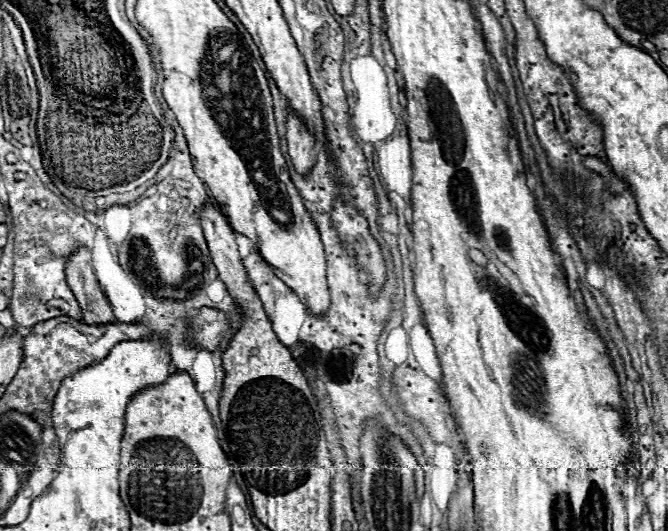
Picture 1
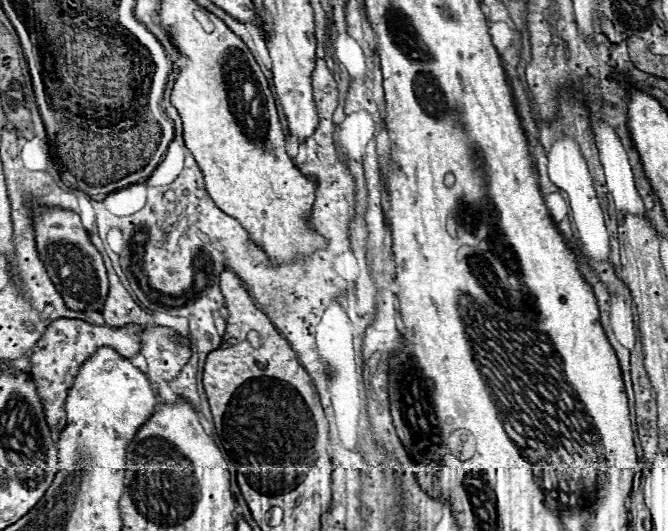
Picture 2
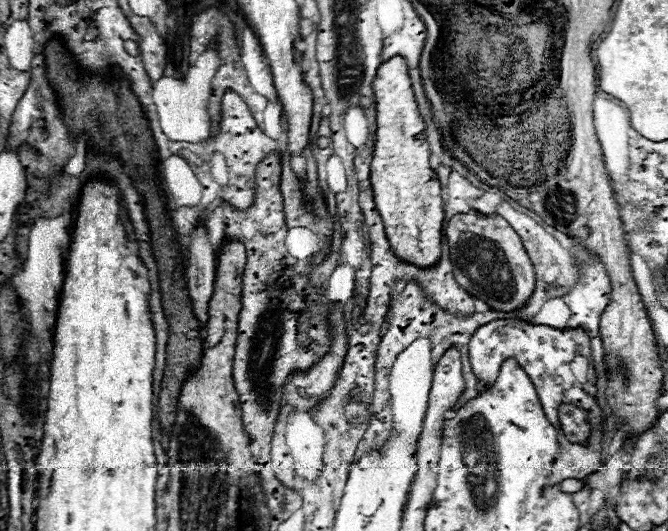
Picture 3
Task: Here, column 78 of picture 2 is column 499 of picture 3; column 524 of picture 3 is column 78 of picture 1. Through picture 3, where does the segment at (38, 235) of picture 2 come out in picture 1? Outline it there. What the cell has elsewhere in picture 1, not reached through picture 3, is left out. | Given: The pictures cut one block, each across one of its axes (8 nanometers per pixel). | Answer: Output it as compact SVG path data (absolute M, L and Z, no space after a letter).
M80 248L78 252L70 256L66 264L66 280L82 308L84 324L114 324L116 322L116 316L94 276L90 252L86 248Z

